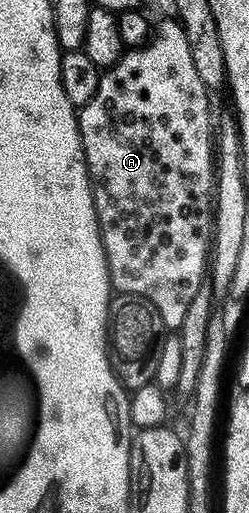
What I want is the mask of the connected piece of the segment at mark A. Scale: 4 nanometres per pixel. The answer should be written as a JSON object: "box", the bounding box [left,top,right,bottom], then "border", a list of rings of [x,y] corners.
{"box":[77,20,216,331],"border":[[[177,20],[162,21],[153,26],[152,36],[145,45],[130,47],[122,54],[116,64],[102,73],[96,95],[88,99],[86,105],[77,110],[78,130],[82,140],[82,150],[86,156],[86,169],[90,173],[90,184],[94,186],[94,206],[98,230],[102,236],[104,255],[108,263],[111,286],[119,294],[130,293],[133,297],[144,297],[158,308],[158,314],[167,330],[176,331],[180,323],[184,323],[192,299],[196,299],[196,291],[204,284],[208,273],[208,258],[212,250],[212,202],[214,199],[214,179],[216,176],[216,149],[212,144],[212,117],[210,121],[210,97],[206,84],[196,71],[194,49],[188,47],[188,39],[184,35]]]}

